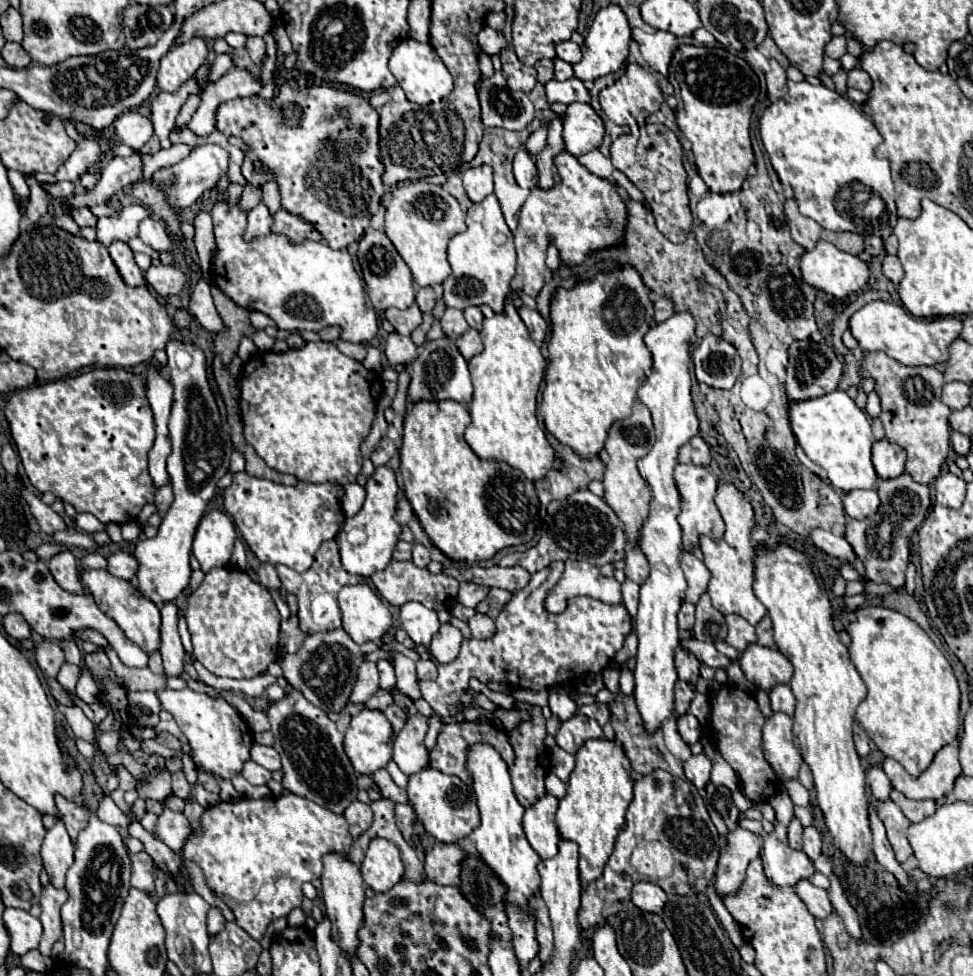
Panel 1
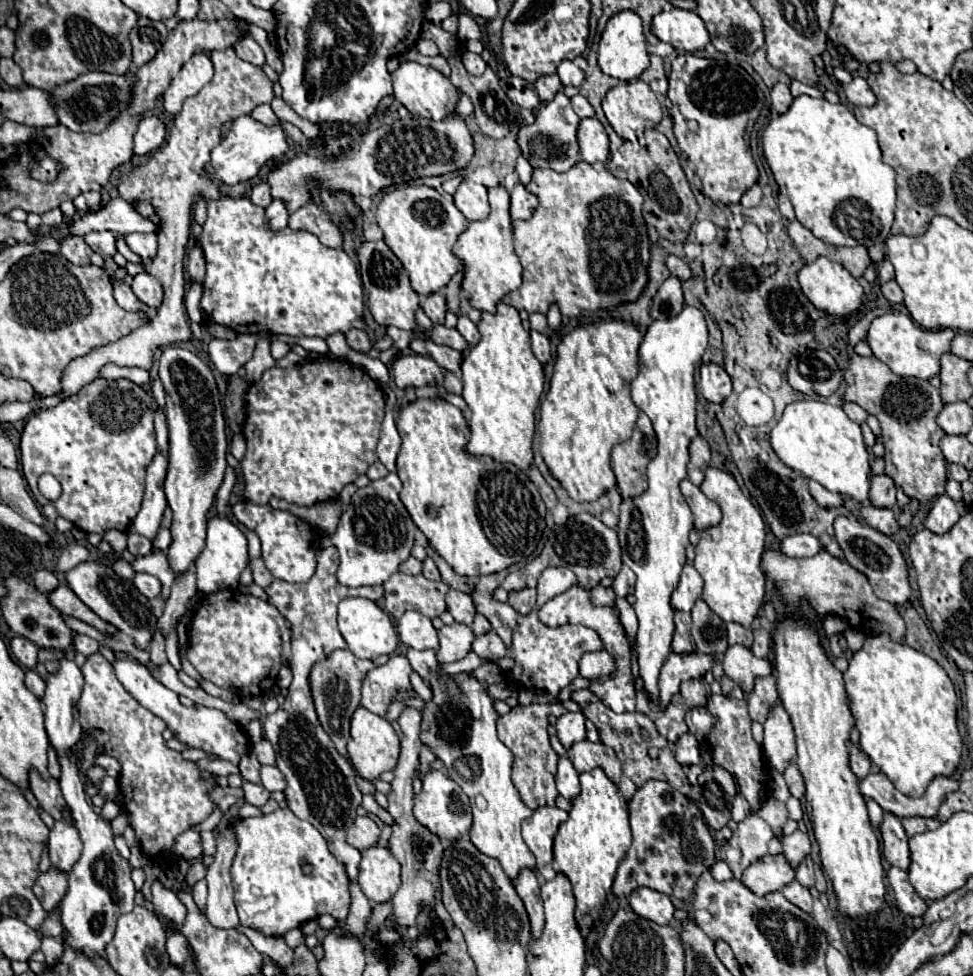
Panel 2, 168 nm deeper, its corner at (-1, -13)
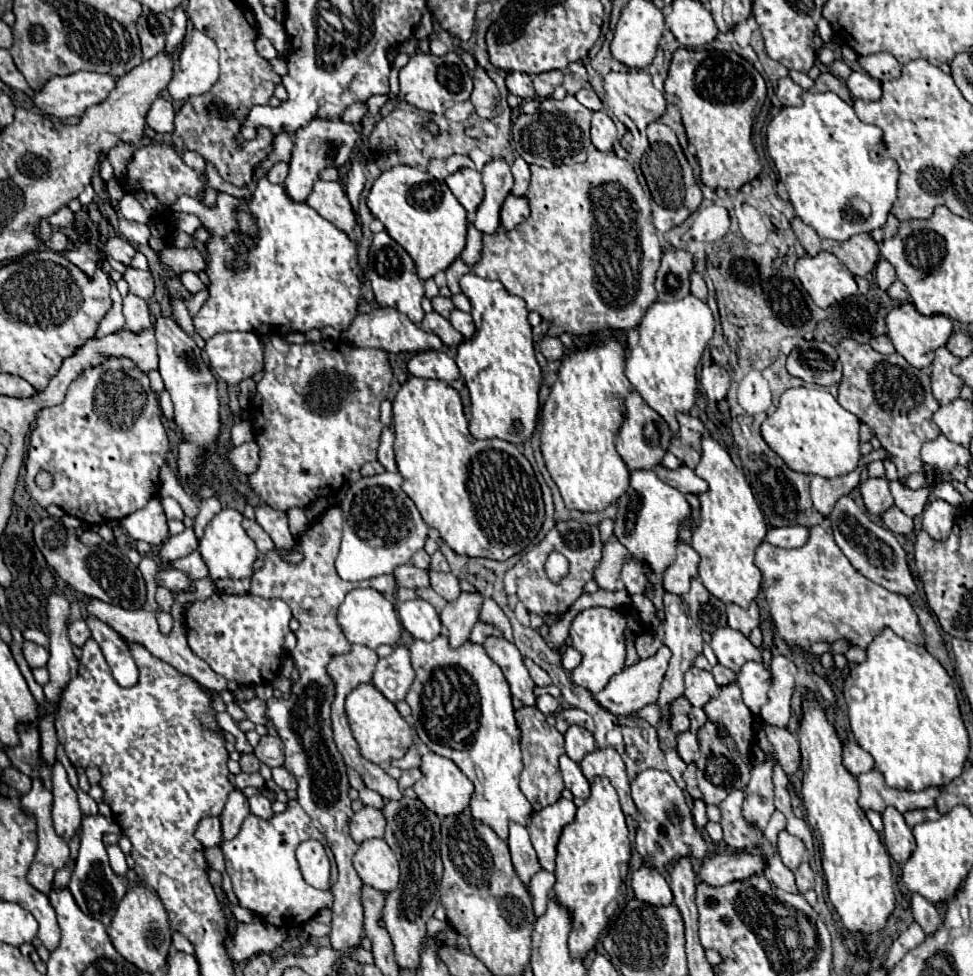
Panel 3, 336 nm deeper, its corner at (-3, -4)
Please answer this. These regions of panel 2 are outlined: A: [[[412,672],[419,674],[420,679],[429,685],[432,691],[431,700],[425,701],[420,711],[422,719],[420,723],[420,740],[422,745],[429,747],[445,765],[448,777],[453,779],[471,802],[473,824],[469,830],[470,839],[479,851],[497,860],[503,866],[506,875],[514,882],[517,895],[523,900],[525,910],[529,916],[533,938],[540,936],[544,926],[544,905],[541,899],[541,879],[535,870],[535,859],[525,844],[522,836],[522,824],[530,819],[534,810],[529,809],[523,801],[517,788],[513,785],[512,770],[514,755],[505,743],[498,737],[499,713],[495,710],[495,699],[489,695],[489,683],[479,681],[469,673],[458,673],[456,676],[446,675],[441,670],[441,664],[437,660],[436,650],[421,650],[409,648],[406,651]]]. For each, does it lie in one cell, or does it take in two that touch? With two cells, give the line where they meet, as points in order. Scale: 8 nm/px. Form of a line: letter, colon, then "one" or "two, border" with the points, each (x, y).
A: two, border (534, 870), (529, 867), (522, 867), (513, 879), (514, 881)

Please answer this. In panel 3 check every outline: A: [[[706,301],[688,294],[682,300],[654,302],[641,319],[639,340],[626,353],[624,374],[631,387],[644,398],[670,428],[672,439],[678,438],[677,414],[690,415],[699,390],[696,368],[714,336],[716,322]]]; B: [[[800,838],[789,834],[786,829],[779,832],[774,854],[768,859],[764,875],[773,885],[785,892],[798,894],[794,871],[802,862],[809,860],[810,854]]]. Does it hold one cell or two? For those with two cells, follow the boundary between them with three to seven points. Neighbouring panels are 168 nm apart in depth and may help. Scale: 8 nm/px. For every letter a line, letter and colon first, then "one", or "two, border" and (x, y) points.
A: one
B: two, border (775, 848), (780, 859), (793, 871)

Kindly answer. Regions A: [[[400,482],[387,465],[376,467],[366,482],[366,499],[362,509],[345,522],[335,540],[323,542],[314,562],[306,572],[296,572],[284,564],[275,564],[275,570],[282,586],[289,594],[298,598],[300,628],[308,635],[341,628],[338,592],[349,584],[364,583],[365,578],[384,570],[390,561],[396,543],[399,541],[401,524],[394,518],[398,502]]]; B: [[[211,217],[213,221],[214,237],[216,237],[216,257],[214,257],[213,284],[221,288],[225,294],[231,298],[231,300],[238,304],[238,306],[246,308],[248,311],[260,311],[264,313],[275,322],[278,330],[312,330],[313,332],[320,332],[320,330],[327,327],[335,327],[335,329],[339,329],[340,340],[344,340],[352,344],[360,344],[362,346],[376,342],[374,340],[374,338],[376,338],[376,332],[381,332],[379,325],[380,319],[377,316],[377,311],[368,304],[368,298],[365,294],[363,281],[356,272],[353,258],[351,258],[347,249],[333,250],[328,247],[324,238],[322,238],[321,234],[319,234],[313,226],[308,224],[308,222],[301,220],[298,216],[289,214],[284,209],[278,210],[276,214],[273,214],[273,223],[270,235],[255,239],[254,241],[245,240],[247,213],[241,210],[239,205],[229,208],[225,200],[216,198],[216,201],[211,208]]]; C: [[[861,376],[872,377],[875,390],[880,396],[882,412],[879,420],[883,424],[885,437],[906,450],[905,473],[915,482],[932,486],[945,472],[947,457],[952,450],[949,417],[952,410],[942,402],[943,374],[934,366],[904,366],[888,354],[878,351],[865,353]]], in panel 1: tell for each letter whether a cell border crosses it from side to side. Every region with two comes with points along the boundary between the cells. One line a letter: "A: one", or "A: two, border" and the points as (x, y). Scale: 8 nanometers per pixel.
A: two, border (335, 540), (341, 565), (348, 572), (360, 575), (364, 579)
B: two, border (271, 233), (281, 234), (291, 243), (300, 243), (305, 240), (322, 241), (324, 243)
C: one

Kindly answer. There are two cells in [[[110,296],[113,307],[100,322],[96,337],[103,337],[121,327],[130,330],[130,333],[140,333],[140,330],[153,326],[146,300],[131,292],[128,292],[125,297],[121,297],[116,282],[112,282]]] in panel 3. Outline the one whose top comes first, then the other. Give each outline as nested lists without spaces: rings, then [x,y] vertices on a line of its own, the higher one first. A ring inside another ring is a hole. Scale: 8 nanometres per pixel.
[[[112,282],[110,296],[113,301],[113,307],[100,322],[96,337],[103,337],[115,330],[119,330],[119,328],[124,327],[125,325],[125,318],[122,314],[122,297],[117,288],[116,282]]]
[[[131,292],[122,297],[122,314],[125,318],[124,327],[130,333],[140,333],[140,330],[153,326],[147,301]]]

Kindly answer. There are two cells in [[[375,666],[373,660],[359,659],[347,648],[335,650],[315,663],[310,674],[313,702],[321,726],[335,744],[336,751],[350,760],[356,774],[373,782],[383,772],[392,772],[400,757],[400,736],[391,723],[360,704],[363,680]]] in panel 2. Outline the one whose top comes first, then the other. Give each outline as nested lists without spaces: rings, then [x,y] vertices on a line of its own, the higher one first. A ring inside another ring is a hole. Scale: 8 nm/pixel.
[[[347,648],[333,651],[311,669],[310,686],[319,722],[335,744],[336,751],[347,760],[346,745],[350,738],[351,716],[361,702],[363,680],[375,666],[373,660],[359,659]]]
[[[359,704],[350,722],[350,738],[346,745],[349,760],[356,774],[363,779],[376,782],[383,772],[392,772],[400,757],[400,736],[391,723],[381,715],[371,713]]]

